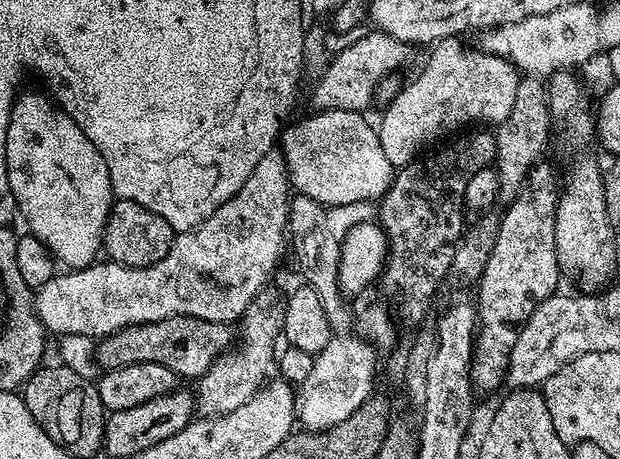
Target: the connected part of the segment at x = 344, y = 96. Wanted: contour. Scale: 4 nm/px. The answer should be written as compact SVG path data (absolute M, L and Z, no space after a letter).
M375 29L369 30L369 35L353 41L349 47L344 47L328 63L328 68L320 75L320 80L312 87L312 103L316 111L359 111L367 112L368 106L373 106L376 98L376 87L387 75L399 72L400 62L404 59L405 44L383 35Z

